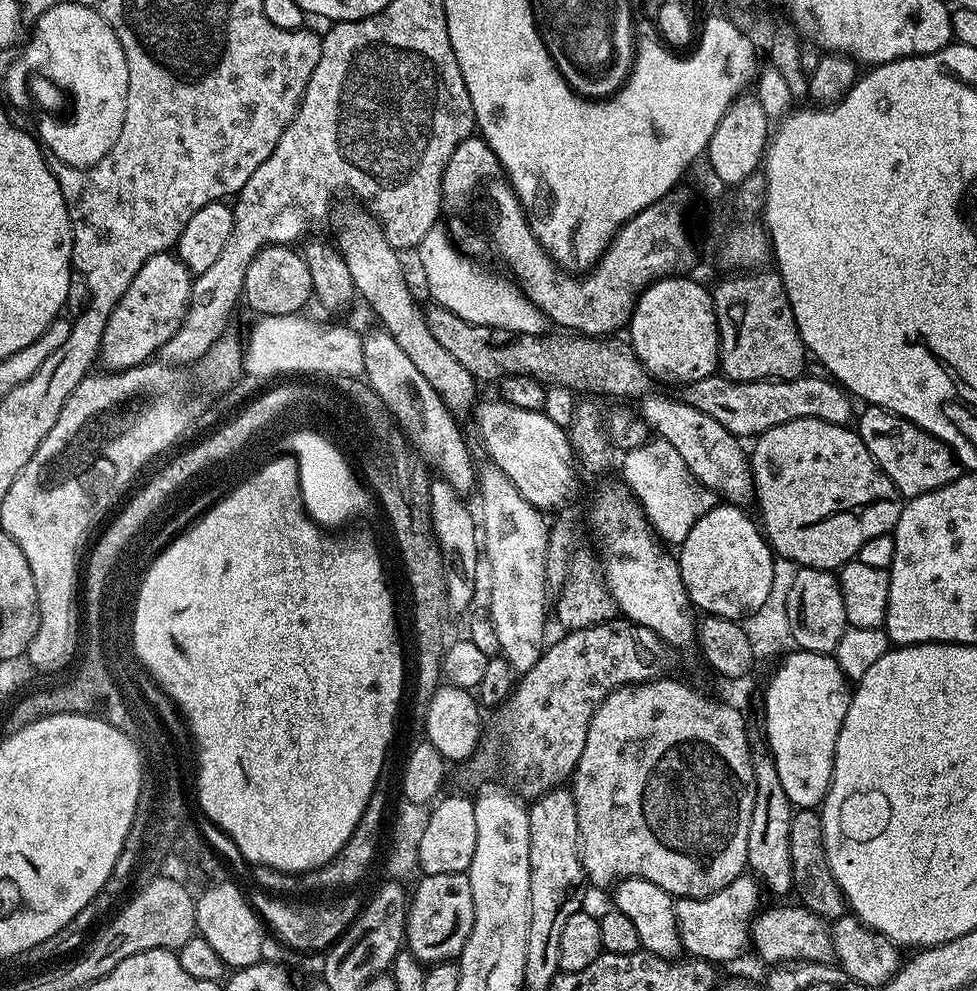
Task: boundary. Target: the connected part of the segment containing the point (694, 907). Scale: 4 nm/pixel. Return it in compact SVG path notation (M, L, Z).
M745 874L734 878L730 886L718 890L713 896L701 900L677 899L676 925L683 951L689 957L709 962L738 959L740 951L750 944L750 921L761 907L760 892L761 885L751 875Z

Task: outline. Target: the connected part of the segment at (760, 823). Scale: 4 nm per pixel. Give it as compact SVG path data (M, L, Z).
M753 739L750 744L752 769L754 770L754 814L750 814L750 838L748 839L748 868L755 877L776 896L793 891L792 863L790 862L790 822L794 805L786 798L786 789L778 779L778 766L763 739Z

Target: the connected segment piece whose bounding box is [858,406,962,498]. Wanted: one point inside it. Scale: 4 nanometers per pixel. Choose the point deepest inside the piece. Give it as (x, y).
(917, 462)

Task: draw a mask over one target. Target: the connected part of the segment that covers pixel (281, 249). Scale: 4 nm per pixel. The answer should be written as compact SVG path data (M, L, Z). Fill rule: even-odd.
M269 244L261 248L244 275L242 300L248 303L257 313L257 317L265 316L295 316L304 307L308 300L313 299L310 270L306 270L306 262L295 247L286 244Z

